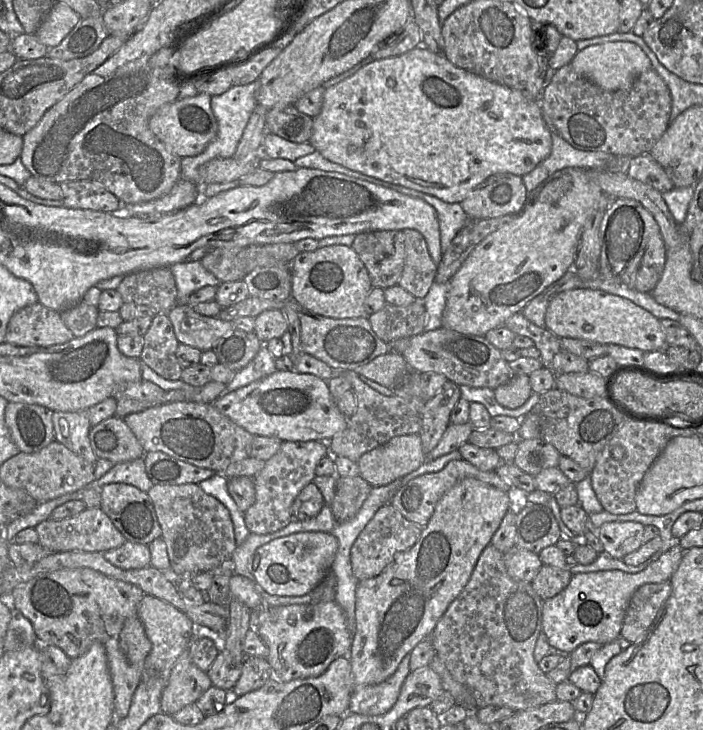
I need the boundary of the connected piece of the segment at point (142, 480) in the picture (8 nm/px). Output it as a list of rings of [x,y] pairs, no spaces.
[[[144,458],[115,464],[106,474],[95,479],[86,488],[100,489],[109,483],[131,484],[146,493],[154,485],[146,472]]]

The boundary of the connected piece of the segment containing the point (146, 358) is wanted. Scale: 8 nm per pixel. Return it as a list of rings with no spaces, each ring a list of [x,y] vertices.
[[[160,313],[144,334],[140,360],[153,371],[167,380],[180,380],[183,368],[180,366],[176,351],[179,345],[169,317]]]

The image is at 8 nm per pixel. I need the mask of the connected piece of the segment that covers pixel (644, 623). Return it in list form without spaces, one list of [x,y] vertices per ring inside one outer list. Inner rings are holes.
[[[669,581],[638,587],[626,608],[620,631],[621,637],[633,643],[642,636],[653,623],[670,593]]]

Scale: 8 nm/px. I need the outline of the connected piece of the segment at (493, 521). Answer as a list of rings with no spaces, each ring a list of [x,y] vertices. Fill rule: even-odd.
[[[474,478],[463,479],[439,499],[428,524],[411,548],[399,553],[379,575],[358,583],[355,629],[348,656],[355,687],[385,681],[396,671],[405,655],[422,640],[430,639],[440,618],[466,586],[482,551],[490,544],[509,508],[507,492]]]

